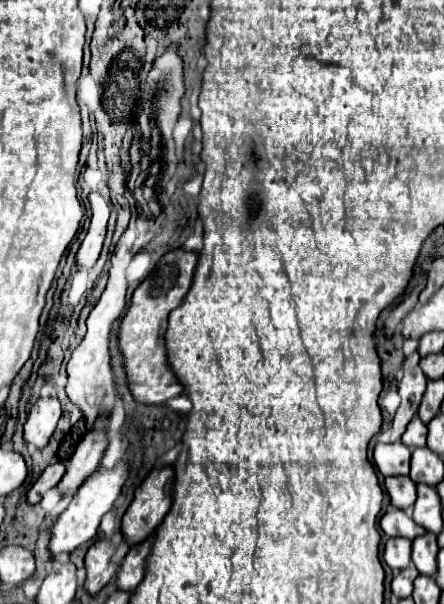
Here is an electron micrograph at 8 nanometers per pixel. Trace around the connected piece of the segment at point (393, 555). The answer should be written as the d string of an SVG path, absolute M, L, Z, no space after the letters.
M389 538L385 544L383 560L393 570L403 570L411 566L411 540L407 538Z

